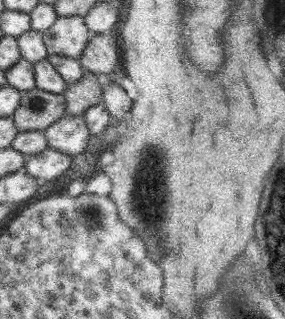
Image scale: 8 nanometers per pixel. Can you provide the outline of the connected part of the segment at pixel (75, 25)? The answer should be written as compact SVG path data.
M57 17L42 33L49 55L79 59L87 41L93 36L84 23L84 17Z

